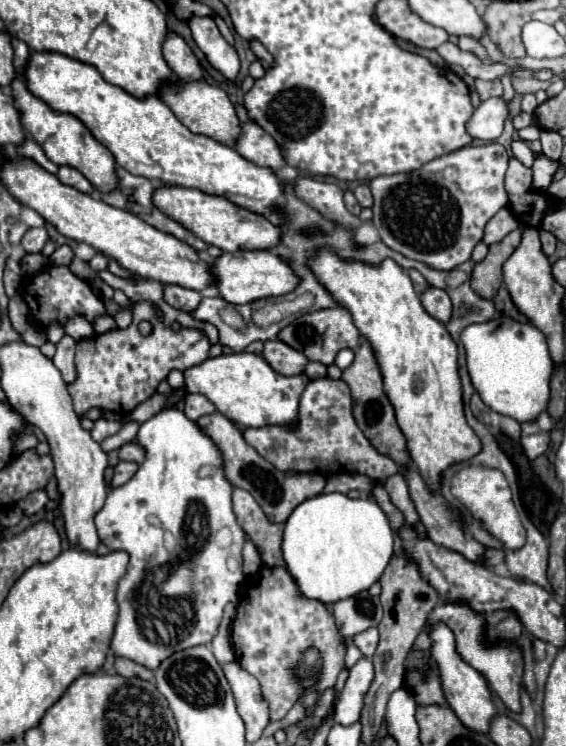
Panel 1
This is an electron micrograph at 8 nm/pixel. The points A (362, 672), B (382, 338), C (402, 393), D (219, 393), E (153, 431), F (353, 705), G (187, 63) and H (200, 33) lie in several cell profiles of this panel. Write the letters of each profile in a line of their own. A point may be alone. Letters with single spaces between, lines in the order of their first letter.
A F
B C
D
E
G
H

